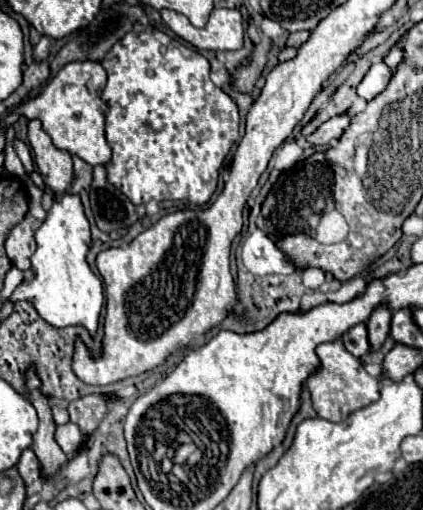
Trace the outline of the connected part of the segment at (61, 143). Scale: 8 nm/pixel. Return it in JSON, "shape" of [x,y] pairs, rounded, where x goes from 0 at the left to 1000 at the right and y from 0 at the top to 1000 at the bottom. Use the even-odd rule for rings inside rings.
{"shape":[[[229,120],[158,124],[130,151],[111,159],[97,182],[54,206],[64,233],[92,233],[125,284],[163,304],[182,304],[210,324],[248,324],[262,312],[262,292],[248,276],[248,218],[239,198],[239,167],[248,167],[248,135]]]}

